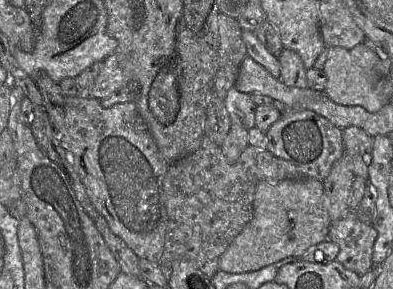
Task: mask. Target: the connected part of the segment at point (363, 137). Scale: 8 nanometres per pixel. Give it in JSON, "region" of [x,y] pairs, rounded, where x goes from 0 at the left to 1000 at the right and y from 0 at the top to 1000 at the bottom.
{"region":[[[888,436],[873,446],[873,484],[903,609],[936,619],[949,474],[911,436]]]}

